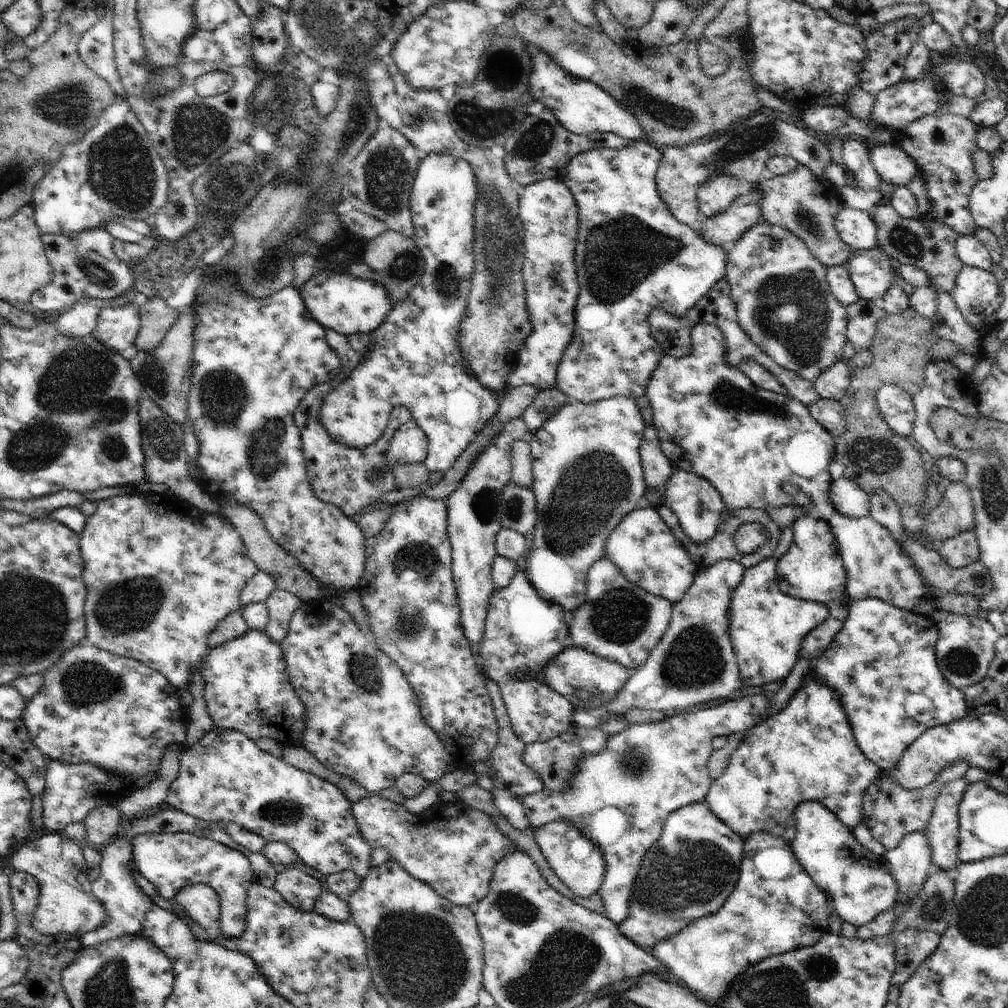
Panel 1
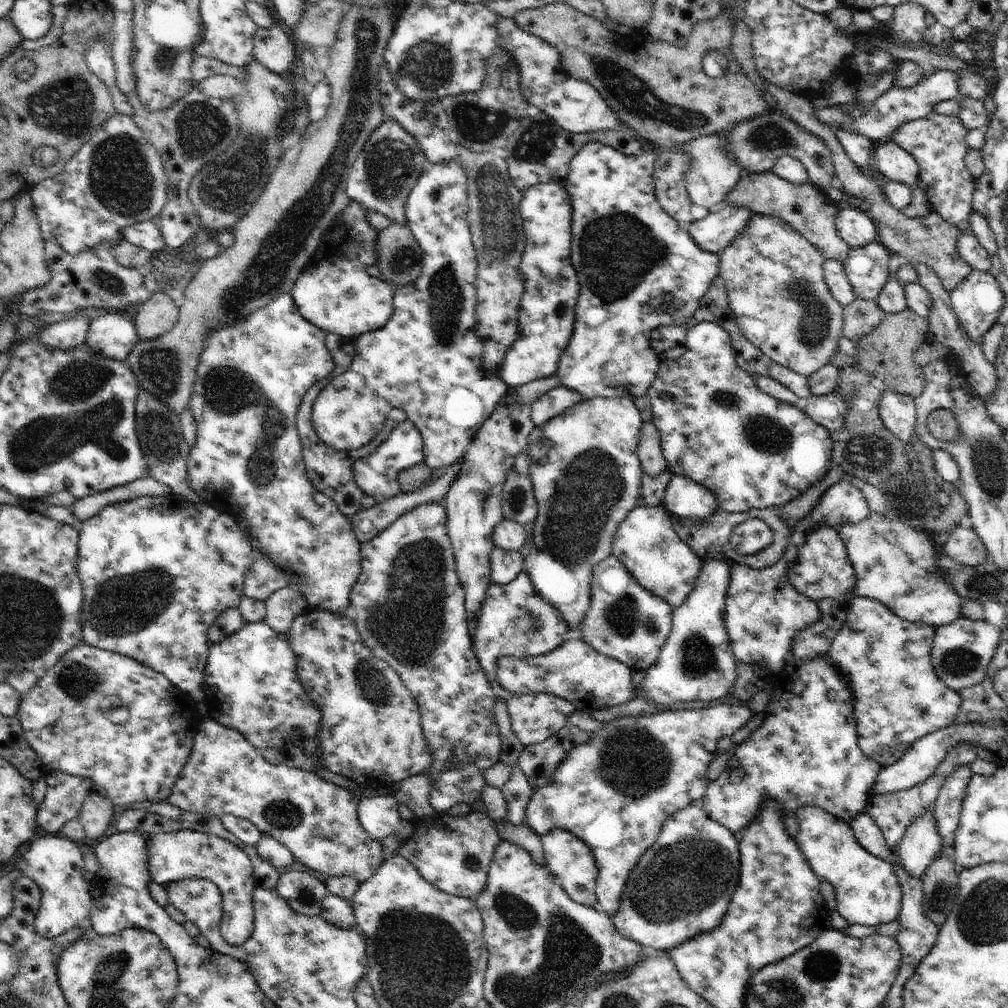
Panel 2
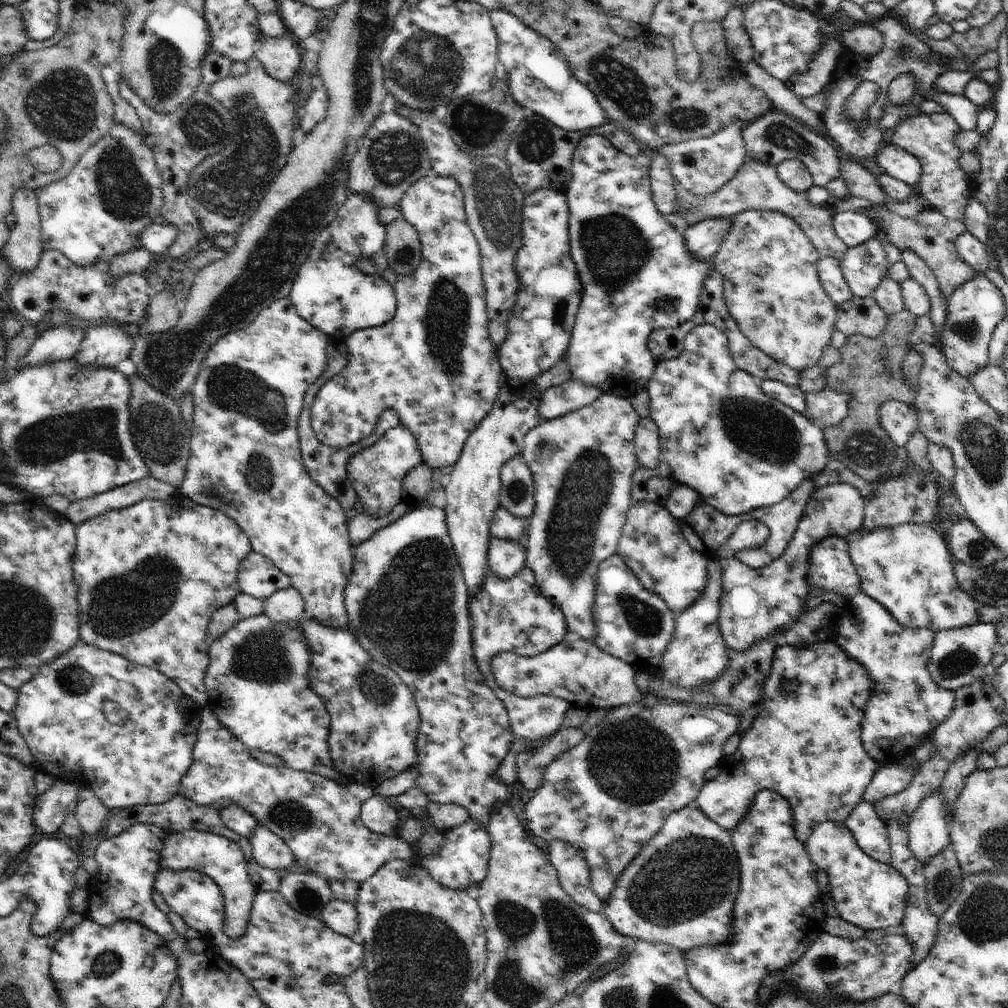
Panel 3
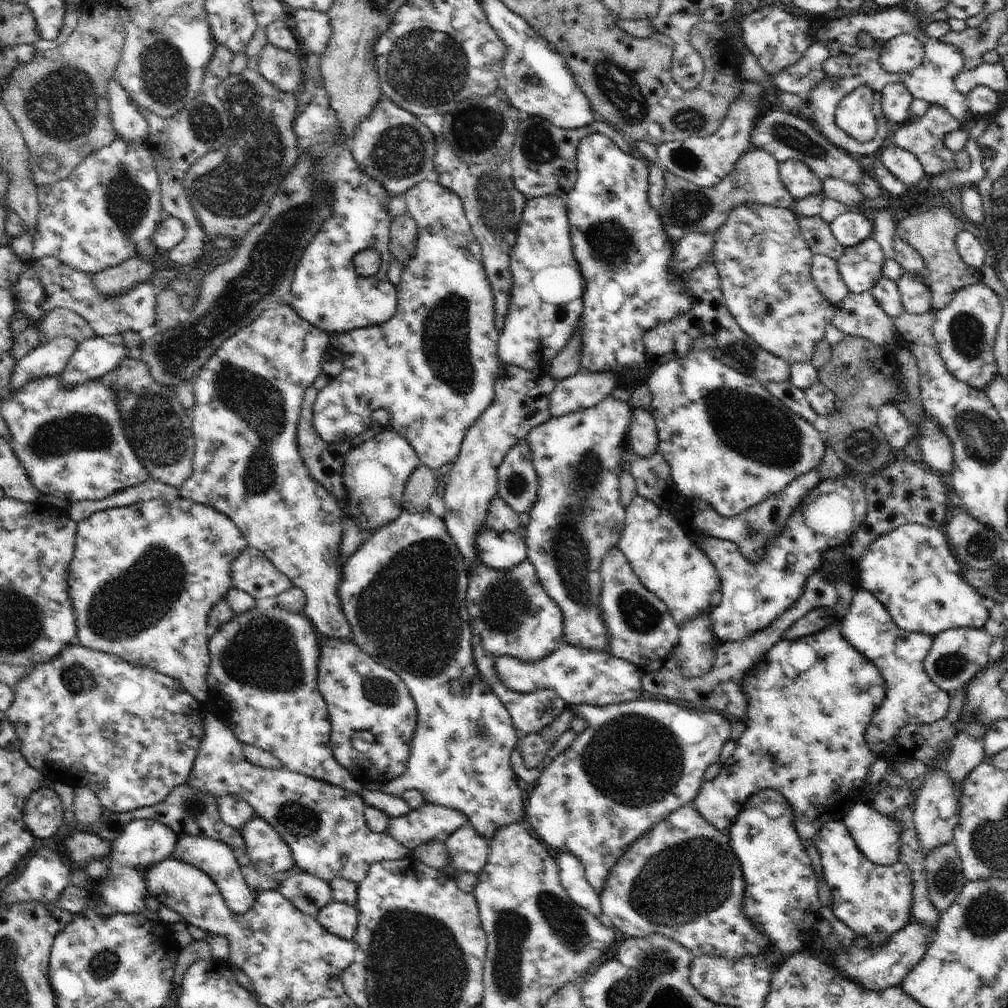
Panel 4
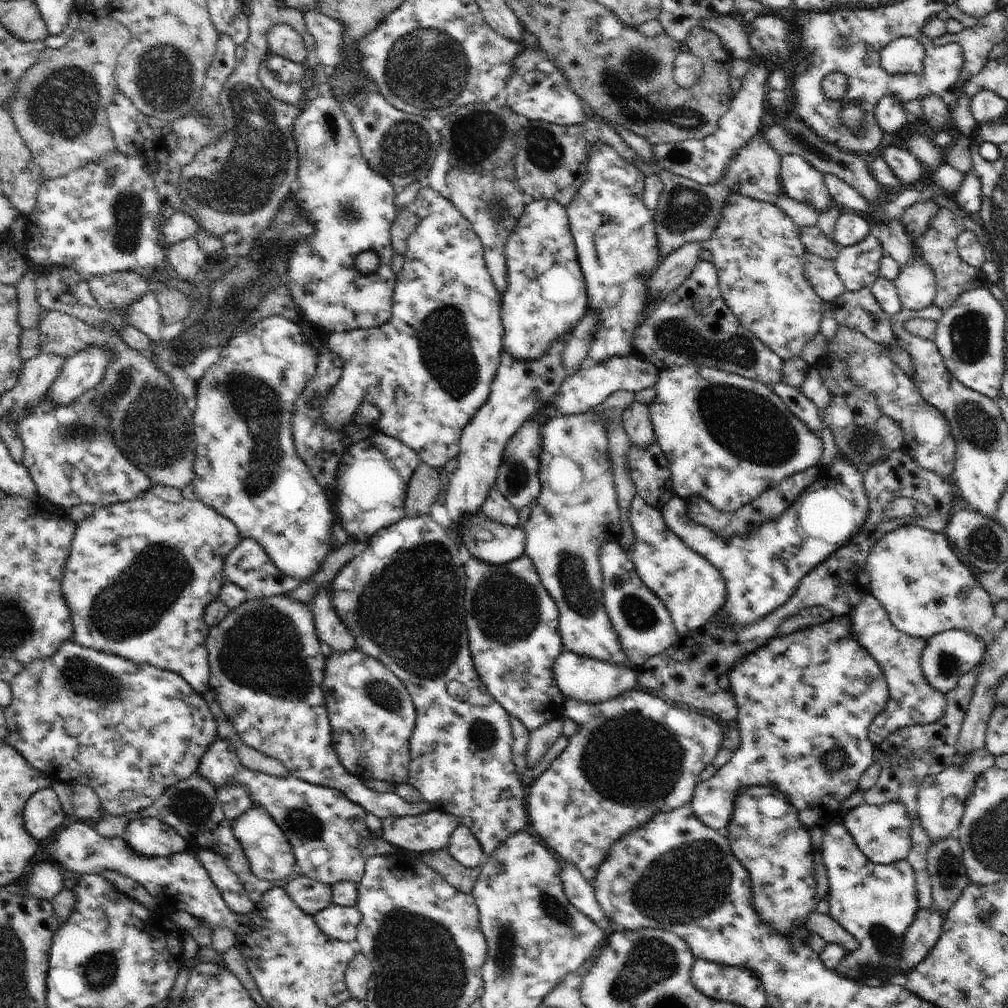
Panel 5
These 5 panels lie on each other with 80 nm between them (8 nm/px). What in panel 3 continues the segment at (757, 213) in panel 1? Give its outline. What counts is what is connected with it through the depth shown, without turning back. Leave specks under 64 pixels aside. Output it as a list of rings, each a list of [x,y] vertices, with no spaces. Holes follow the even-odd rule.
[[[734,216],[728,218],[706,218],[694,226],[690,226],[684,232],[684,242],[688,246],[688,252],[694,254],[692,258],[709,259],[718,254],[722,242],[726,242],[726,236],[730,232]]]

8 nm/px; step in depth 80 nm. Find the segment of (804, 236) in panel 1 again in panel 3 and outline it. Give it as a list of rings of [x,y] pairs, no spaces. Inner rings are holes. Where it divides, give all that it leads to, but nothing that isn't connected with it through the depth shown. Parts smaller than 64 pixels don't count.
[[[750,160],[750,162],[742,163],[738,168],[736,176],[722,187],[722,190],[702,198],[702,196],[694,196],[690,190],[686,190],[684,186],[680,186],[680,182],[676,181],[676,210],[672,216],[680,216],[686,220],[688,226],[694,226],[706,218],[728,218],[735,216],[740,212],[750,210],[762,210],[768,212],[780,212],[792,218],[796,225],[806,234],[806,237],[812,242],[820,257],[832,257],[837,260],[844,259],[848,246],[838,238],[834,231],[834,218],[828,210],[824,210],[822,206],[815,206],[808,200],[807,192],[796,192],[790,186],[786,186],[780,180],[777,174],[776,165],[768,164],[768,162],[760,162],[760,160]]]

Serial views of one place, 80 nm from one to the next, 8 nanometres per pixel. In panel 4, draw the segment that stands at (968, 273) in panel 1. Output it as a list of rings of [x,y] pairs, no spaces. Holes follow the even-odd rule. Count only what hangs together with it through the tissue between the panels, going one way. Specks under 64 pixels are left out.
[[[978,282],[960,288],[950,303],[936,314],[932,333],[940,346],[940,355],[946,369],[957,380],[980,391],[999,374],[992,348],[1002,320],[1002,312],[999,295],[990,286]]]

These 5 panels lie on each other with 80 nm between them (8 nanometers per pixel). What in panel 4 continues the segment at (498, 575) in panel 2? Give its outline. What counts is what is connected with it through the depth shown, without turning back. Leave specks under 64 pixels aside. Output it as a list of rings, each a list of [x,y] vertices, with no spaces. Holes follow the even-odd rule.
[[[486,525],[476,536],[479,561],[494,570],[512,570],[527,559],[523,532],[496,532]]]

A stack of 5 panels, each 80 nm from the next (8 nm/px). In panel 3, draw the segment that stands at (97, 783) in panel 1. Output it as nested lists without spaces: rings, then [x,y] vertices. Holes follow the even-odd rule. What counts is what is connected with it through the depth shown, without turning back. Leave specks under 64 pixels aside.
[[[55,780],[52,788],[36,798],[34,825],[42,834],[57,834],[66,816],[74,814],[80,786]]]

